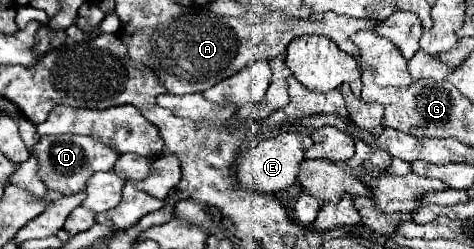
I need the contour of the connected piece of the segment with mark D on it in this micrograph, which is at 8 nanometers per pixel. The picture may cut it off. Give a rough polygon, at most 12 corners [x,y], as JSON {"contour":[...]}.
{"contour":[[42,137],[34,153],[48,189],[78,193],[118,151],[98,137]]}

